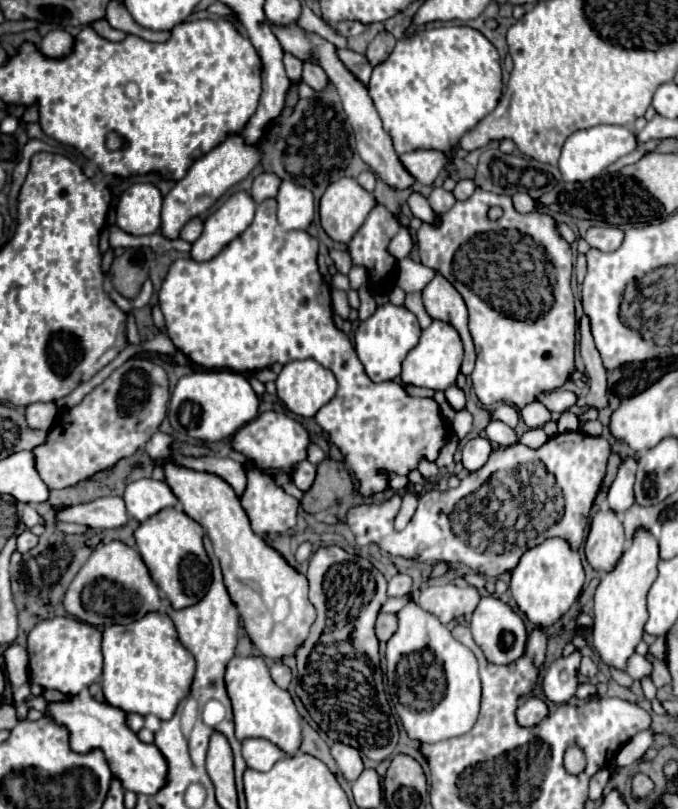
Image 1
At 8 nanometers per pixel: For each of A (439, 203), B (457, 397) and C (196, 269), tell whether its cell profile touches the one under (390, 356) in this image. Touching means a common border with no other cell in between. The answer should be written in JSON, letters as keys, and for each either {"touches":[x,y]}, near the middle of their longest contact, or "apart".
{"A":"apart","B":"apart","C":{"touches":[365,369]}}

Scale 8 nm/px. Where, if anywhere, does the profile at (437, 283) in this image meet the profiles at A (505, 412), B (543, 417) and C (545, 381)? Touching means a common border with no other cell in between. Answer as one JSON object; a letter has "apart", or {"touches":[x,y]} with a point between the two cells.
{"A":"apart","B":"apart","C":{"touches":[468,316]}}

